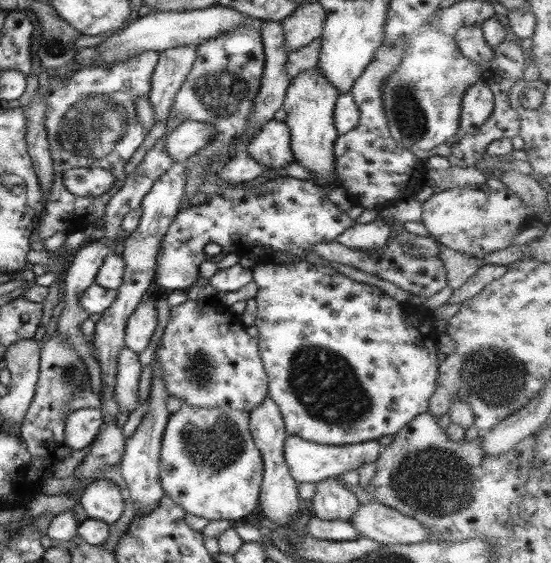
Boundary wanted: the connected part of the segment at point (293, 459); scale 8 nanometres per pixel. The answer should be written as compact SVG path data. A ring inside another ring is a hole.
M286 436L283 441L282 451L285 464L289 469L289 474L296 483L319 482L324 478L336 477L347 470L356 470L362 464L375 462L380 453L382 445L377 440L360 442L350 445L329 446L315 444L295 436Z

